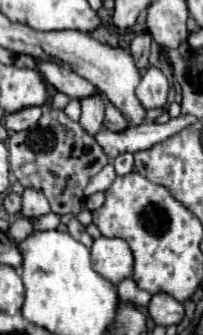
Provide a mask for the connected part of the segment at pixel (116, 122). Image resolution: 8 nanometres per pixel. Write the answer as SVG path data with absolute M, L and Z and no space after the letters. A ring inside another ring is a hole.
M106 103L106 119L104 119L104 127L106 127L108 131L122 133L124 129L130 127L130 123L124 119L124 115L122 115L112 103Z

